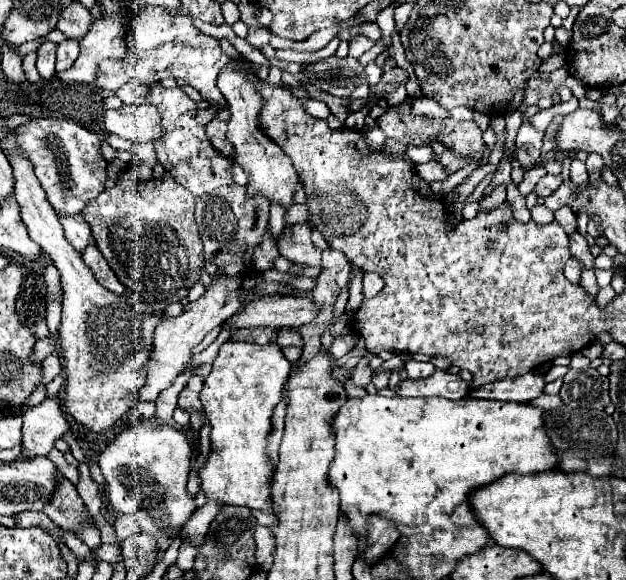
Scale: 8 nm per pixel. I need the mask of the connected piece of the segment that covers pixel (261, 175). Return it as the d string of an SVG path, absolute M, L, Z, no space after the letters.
M231 58L227 68L219 72L217 88L227 100L229 106L229 124L227 124L227 140L235 148L235 162L247 172L249 184L247 194L261 194L269 200L269 204L279 204L285 210L293 206L293 196L299 186L299 176L291 164L291 158L259 128L259 112L263 108L263 96L257 90L255 82L259 80L257 72L245 58Z

